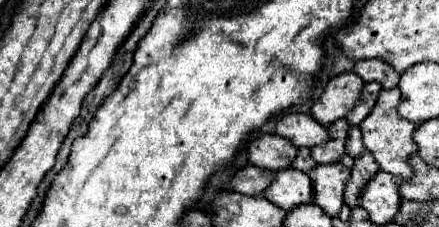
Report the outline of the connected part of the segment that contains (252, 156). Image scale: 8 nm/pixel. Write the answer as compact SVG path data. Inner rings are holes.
M260 134L258 138L252 138L246 150L250 164L272 172L288 168L296 156L296 148L276 134Z

